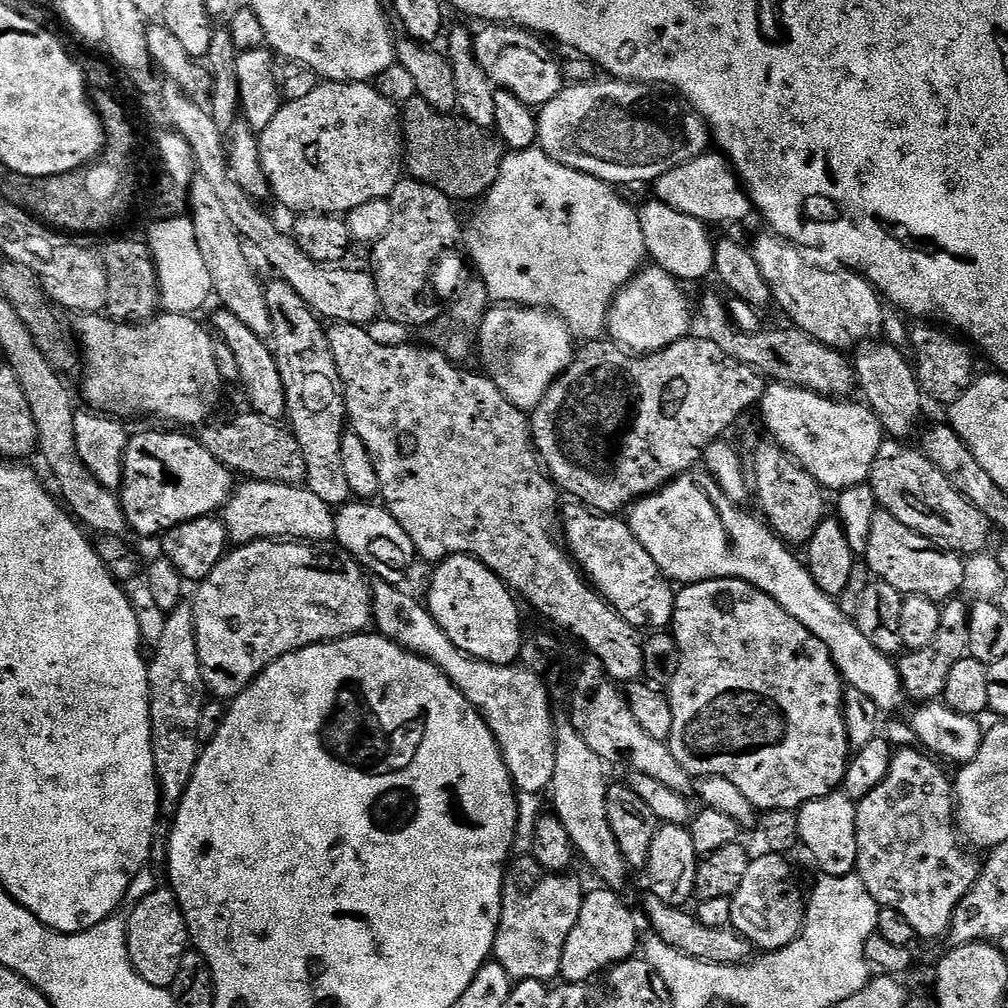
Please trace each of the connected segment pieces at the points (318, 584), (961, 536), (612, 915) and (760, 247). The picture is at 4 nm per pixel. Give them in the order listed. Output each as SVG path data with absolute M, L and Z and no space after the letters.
M264 539L245 544L229 551L219 565L209 574L206 579L199 581L194 599L194 611L196 614L196 641L198 642L198 654L200 665L204 671L204 683L207 691L212 692L220 700L231 702L237 696L241 696L250 685L276 660L297 652L311 644L327 644L330 640L341 640L347 636L359 636L365 631L364 628L373 623L372 618L372 584L366 575L365 569L361 568L355 560L343 558L344 560L331 560L328 556L316 556L317 550L311 543L307 542L281 542L279 539Z
M885 439L883 446L878 450L878 458L874 458L870 487L876 496L877 505L883 511L894 514L894 518L898 518L898 522L902 522L902 526L922 534L936 547L942 548L946 552L955 552L965 558L983 553L988 548L986 547L988 532L990 533L988 519L949 482L946 474L942 474L942 470L938 470L938 466L934 466L934 462L930 462L924 456L919 447L907 448L906 445L907 443L899 440Z
M600 886L597 892L589 891L582 902L578 922L562 946L559 979L566 984L587 985L591 976L607 973L613 966L631 960L637 955L636 943L640 932L632 912L619 900L615 891Z
M767 234L756 240L754 255L762 278L772 288L775 303L780 303L791 323L827 348L845 354L859 349L865 342L875 341L884 332L885 301L870 281L859 272L835 270L827 272L807 260L805 253L781 236Z

